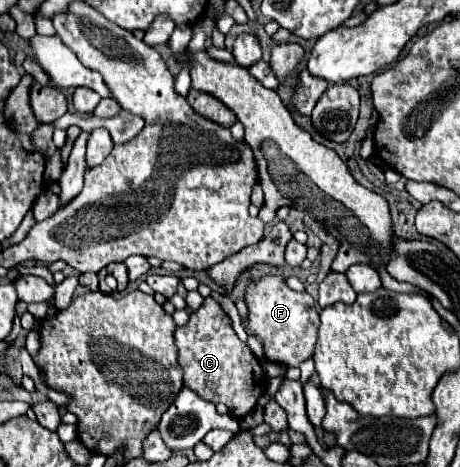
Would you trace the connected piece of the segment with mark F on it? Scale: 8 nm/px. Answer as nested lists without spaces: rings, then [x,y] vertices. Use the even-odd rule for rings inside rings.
[[[264,275],[262,279],[252,281],[246,287],[244,297],[248,307],[248,319],[244,323],[244,329],[248,335],[260,339],[264,347],[264,357],[268,361],[284,367],[298,367],[302,361],[312,357],[320,317],[314,299],[306,291],[298,293],[290,289],[282,275]]]

